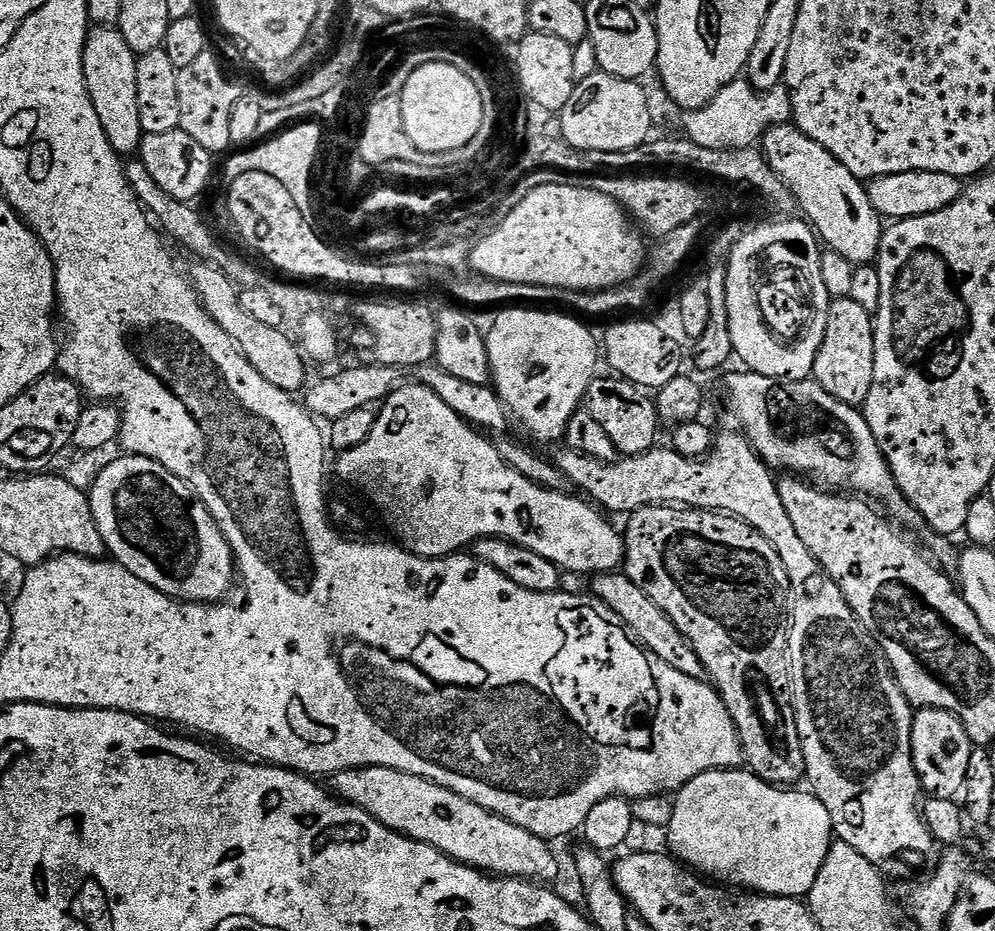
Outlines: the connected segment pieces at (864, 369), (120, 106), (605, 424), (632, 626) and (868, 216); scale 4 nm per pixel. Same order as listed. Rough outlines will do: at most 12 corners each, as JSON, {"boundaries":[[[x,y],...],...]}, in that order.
{"boundaries":[[[831,301],[811,379],[863,406],[874,386],[873,313]],[[112,26],[84,43],[84,77],[115,152],[139,153],[138,54]],[[607,375],[588,387],[586,410],[621,457],[657,447],[655,399]],[[620,570],[595,573],[591,595],[647,651],[695,680],[694,646]],[[795,123],[762,151],[803,219],[854,266],[885,229],[867,187]]]}

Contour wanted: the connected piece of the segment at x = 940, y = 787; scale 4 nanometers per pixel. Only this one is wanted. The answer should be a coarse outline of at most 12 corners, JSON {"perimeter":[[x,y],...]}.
{"perimeter":[[919,709],[912,757],[921,789],[961,795],[974,745],[954,714]]}

